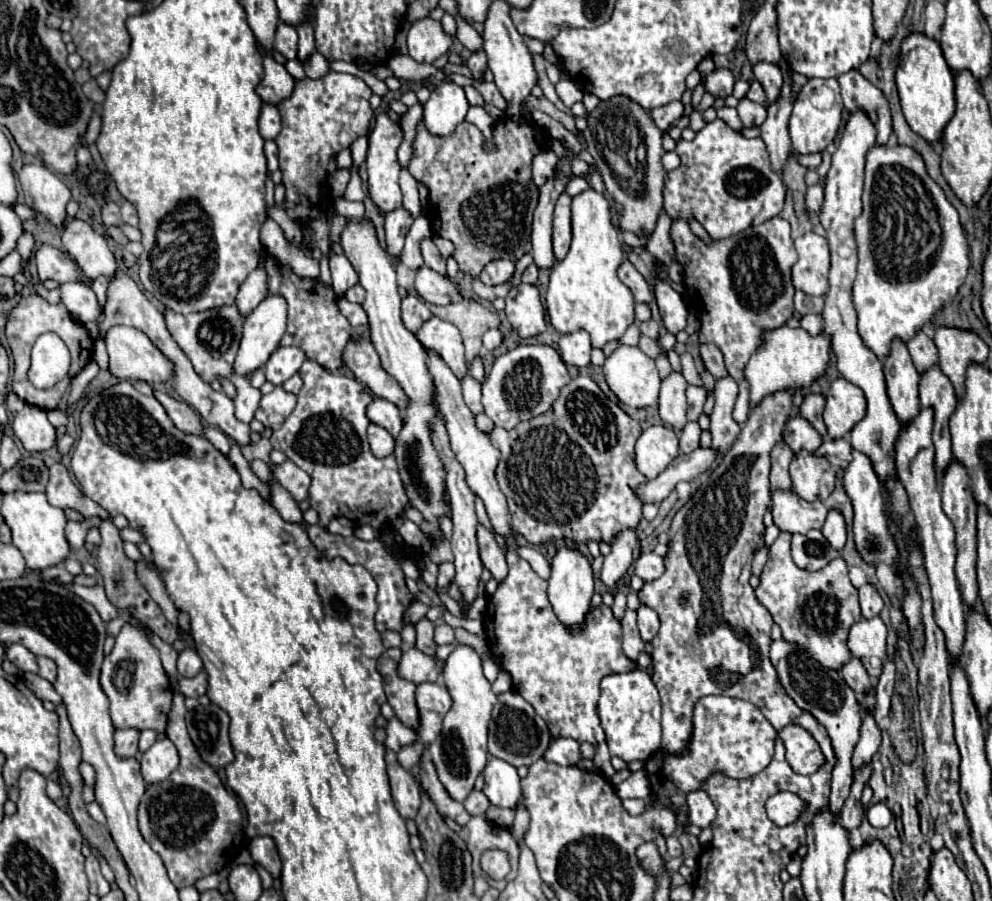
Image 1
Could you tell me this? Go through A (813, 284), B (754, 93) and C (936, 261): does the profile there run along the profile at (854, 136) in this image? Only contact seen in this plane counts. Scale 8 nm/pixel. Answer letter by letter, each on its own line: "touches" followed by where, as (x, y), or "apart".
A: touches (829, 266)
B: apart
C: touches (857, 260)

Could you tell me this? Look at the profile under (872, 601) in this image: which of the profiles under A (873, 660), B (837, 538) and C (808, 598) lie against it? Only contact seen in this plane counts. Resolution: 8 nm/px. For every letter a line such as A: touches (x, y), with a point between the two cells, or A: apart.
A: touches (870, 617)
B: apart
C: touches (859, 603)

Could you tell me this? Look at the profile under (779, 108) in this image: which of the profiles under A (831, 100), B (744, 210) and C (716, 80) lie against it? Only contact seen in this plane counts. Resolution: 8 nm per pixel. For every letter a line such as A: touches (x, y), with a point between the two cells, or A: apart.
A: touches (787, 128)
B: touches (768, 157)
C: apart

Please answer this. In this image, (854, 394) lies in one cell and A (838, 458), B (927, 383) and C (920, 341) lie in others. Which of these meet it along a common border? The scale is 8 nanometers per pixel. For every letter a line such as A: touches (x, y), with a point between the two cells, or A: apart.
A: touches (836, 437)
B: apart
C: apart

